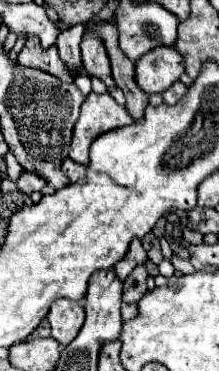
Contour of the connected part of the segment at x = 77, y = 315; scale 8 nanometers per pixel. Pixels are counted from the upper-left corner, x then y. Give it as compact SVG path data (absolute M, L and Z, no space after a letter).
M55 300L47 320L51 324L51 336L61 344L67 346L81 330L85 320L85 310L79 302L73 300Z

